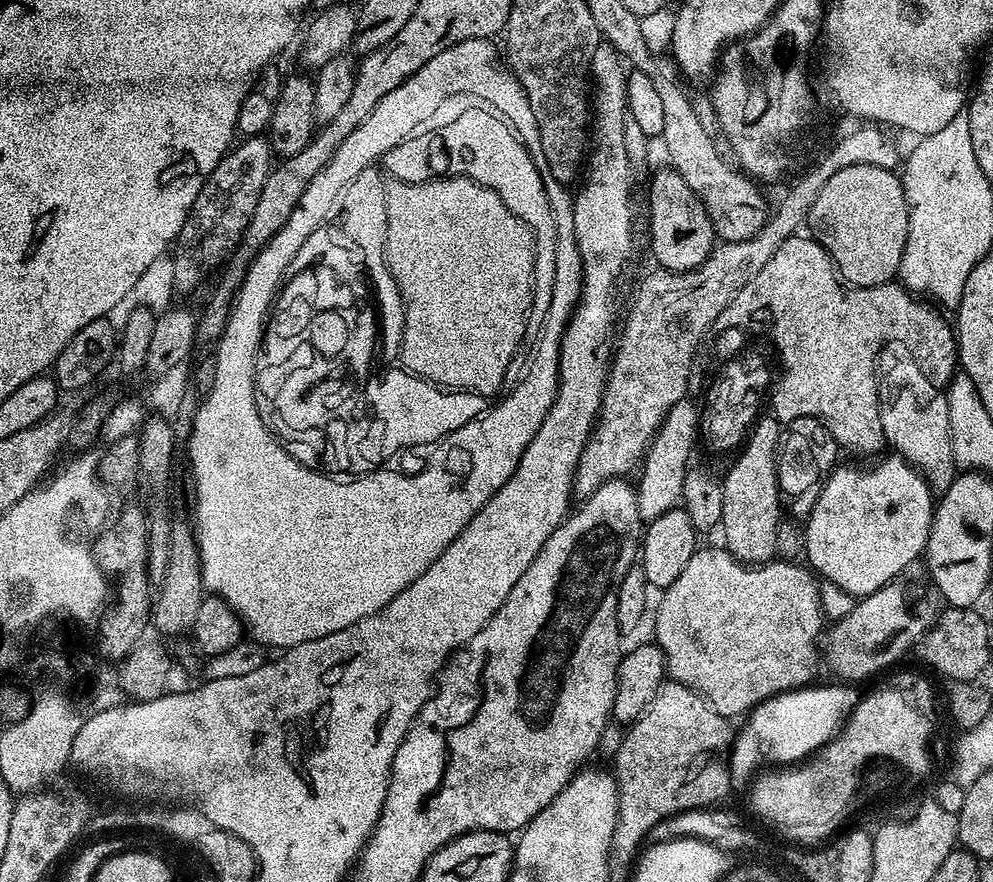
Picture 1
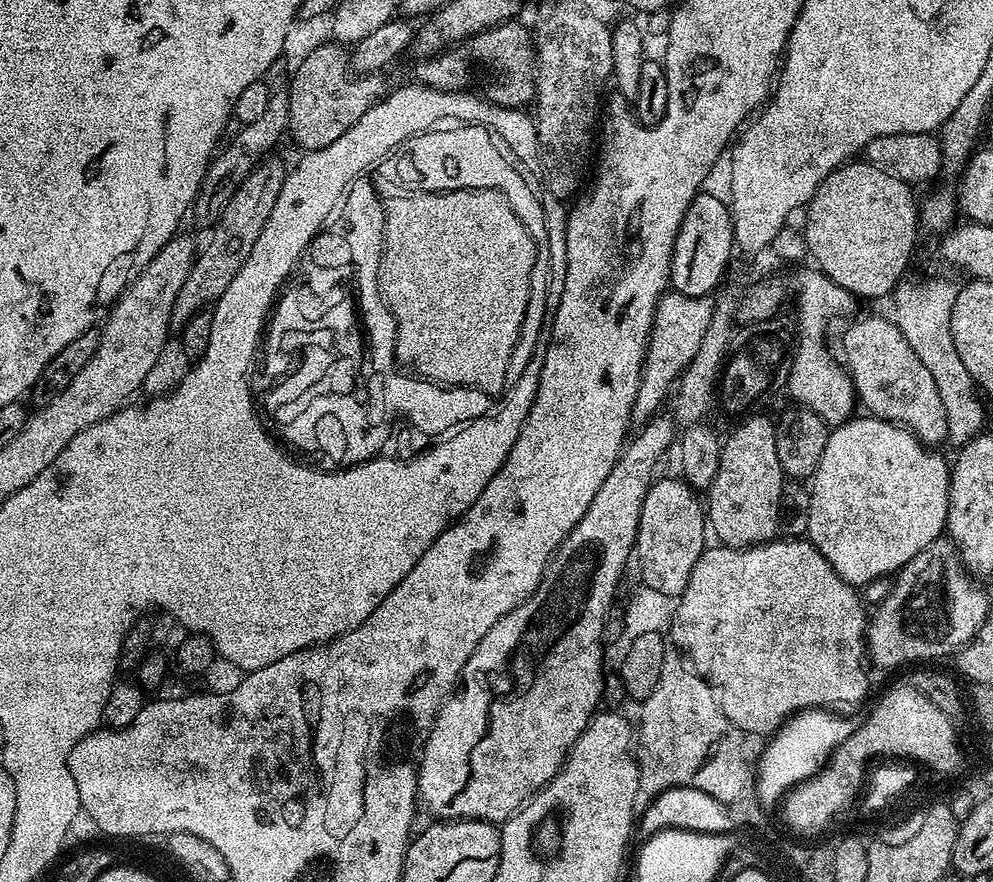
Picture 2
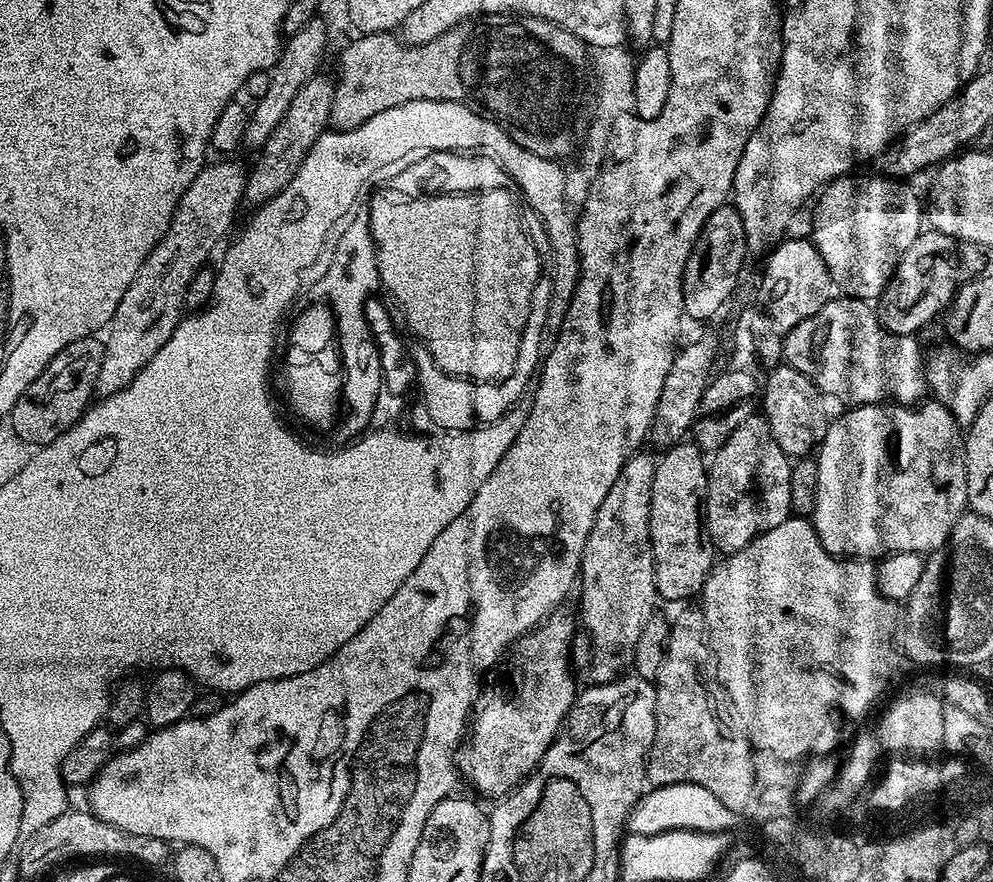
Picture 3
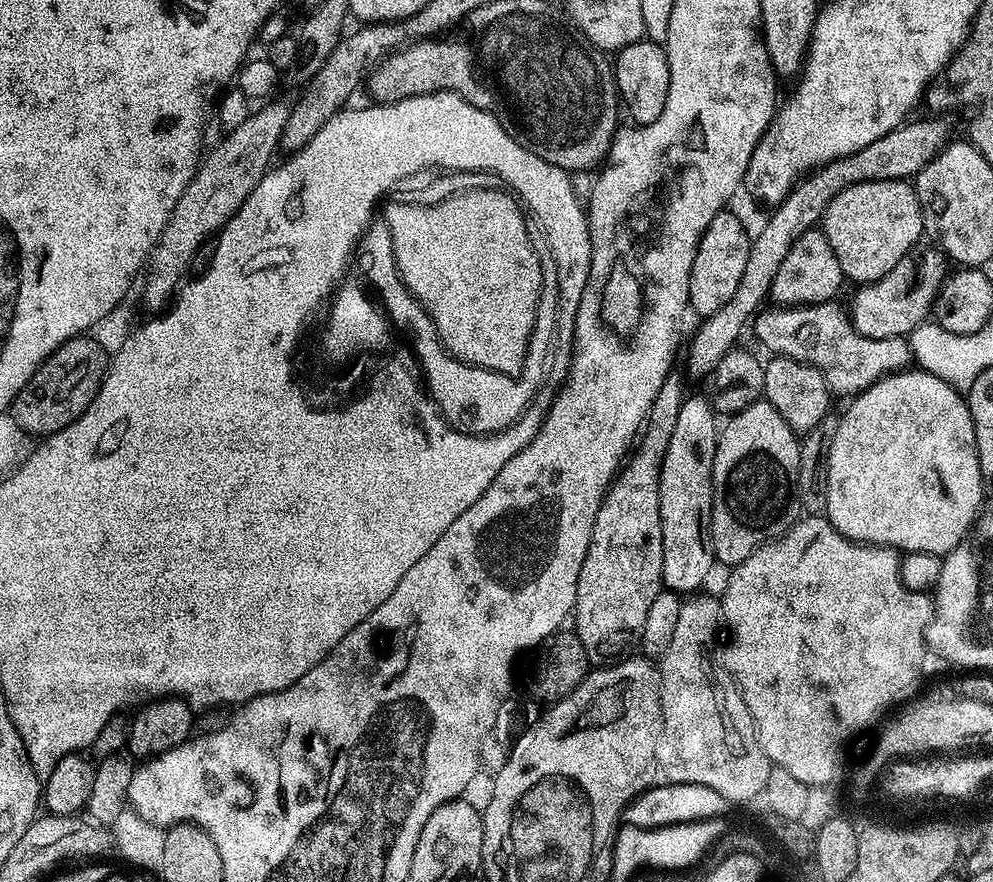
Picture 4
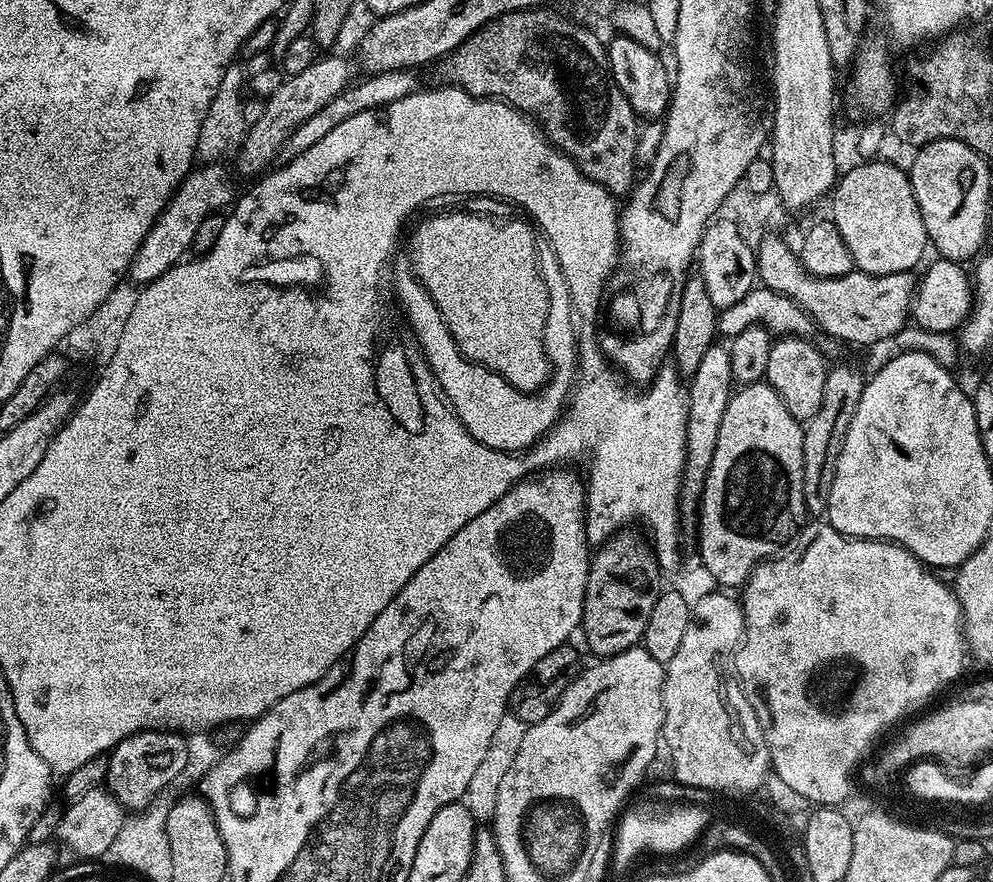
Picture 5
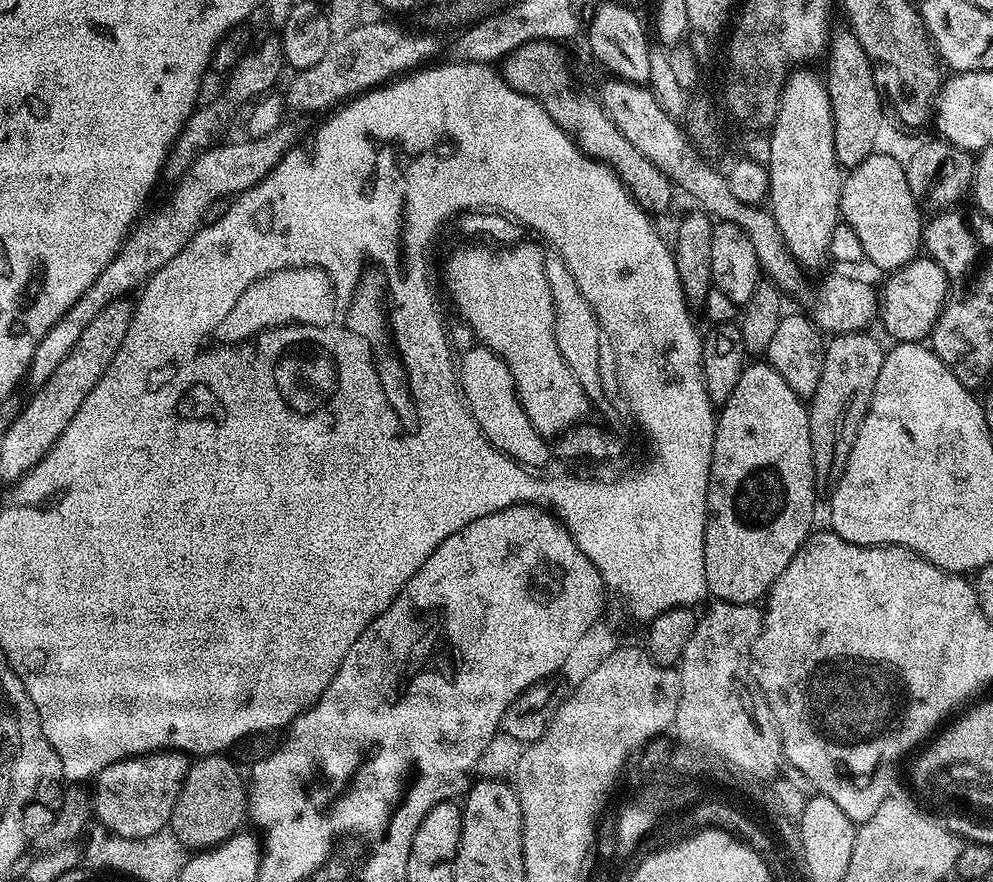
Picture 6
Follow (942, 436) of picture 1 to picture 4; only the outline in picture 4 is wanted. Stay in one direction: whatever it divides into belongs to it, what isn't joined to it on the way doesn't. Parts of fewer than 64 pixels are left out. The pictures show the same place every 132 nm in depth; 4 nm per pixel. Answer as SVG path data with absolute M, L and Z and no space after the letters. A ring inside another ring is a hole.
M829 302L826 304L805 304L803 306L772 306L765 307L755 313L754 328L756 324L756 336L769 348L769 353L778 356L789 356L795 360L802 360L813 366L824 375L824 381L828 383L829 389L836 392L852 392L859 394L874 382L878 382L883 376L893 372L907 369L910 364L910 353L908 341L905 337L894 338L866 338L856 332L849 313L839 308L839 303Z

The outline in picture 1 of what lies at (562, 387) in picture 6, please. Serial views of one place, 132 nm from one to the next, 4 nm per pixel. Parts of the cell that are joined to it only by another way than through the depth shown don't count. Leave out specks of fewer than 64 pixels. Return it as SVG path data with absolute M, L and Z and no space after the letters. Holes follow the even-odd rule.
M395 178L384 180L384 197L386 198L386 242L384 243L384 258L388 264L389 272L394 278L394 282L400 291L401 301L404 303L404 333L398 342L398 360L405 372L410 372L415 376L420 376L436 387L453 392L469 394L473 392L476 396L492 396L504 384L504 375L508 372L508 367L512 364L512 359L516 356L516 351L520 348L520 343L526 340L528 330L528 312L532 308L532 279L534 278L534 258L536 257L536 239L532 237L532 229L527 224L523 224L511 210L504 205L502 198L493 188L482 186L476 180L467 178L437 178L428 180L421 184L411 184L406 181L400 181Z

